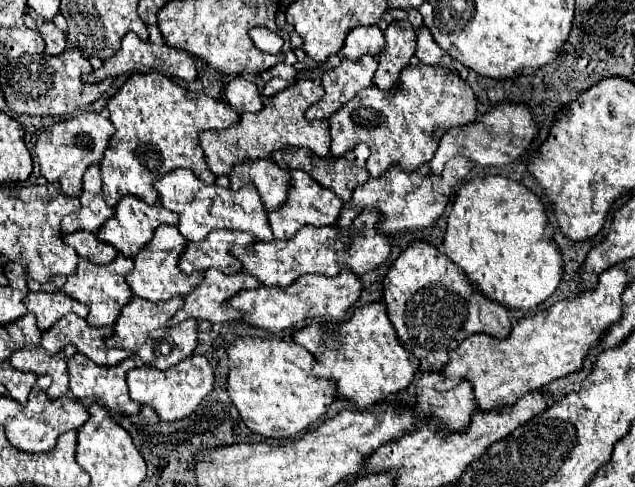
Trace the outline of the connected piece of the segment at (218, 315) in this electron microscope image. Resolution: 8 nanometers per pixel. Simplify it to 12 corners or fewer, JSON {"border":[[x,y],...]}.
{"border":[[206,270],[196,292],[168,322],[228,322],[238,316],[224,302],[258,288],[246,274]]}

